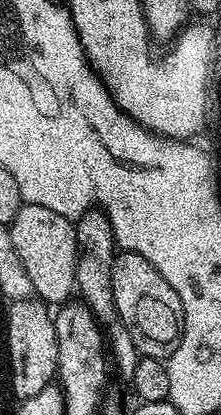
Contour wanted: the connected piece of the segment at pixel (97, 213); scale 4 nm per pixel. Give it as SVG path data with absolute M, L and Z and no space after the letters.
M91 207L74 222L74 226L75 238L77 239L75 288L78 296L91 308L96 321L105 330L114 368L116 365L123 379L129 379L133 375L133 367L137 367L141 355L129 335L129 331L124 327L122 319L119 318L119 312L113 299L111 268L117 256L117 246L114 237L111 236L111 224L102 211Z

